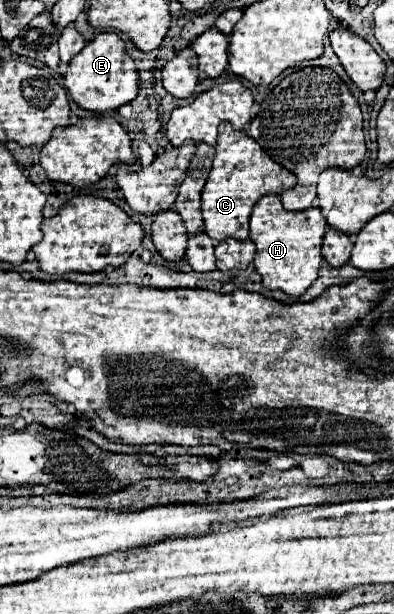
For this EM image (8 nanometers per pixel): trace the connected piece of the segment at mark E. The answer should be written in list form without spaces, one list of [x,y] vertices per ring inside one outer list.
[[[99,33],[93,41],[89,41],[85,49],[67,65],[67,73],[63,77],[71,99],[81,109],[93,113],[117,111],[121,105],[131,103],[139,93],[139,73],[117,33]]]

